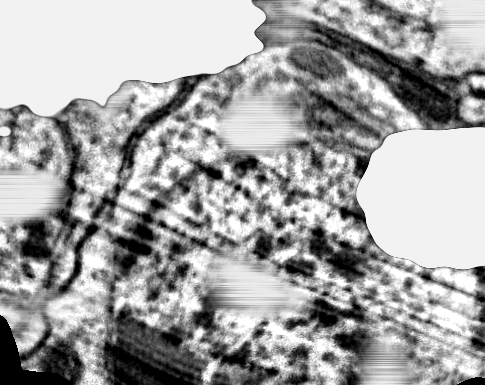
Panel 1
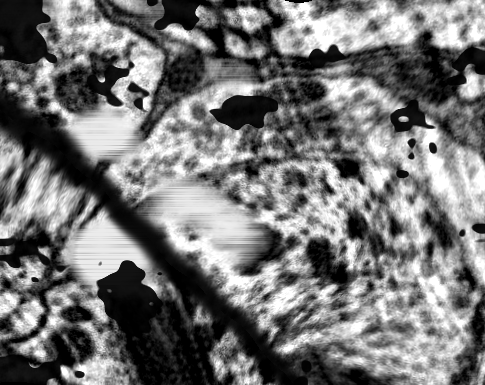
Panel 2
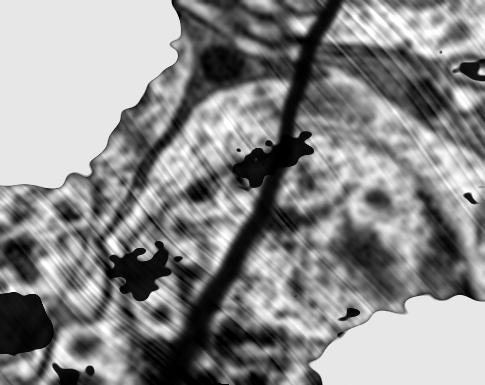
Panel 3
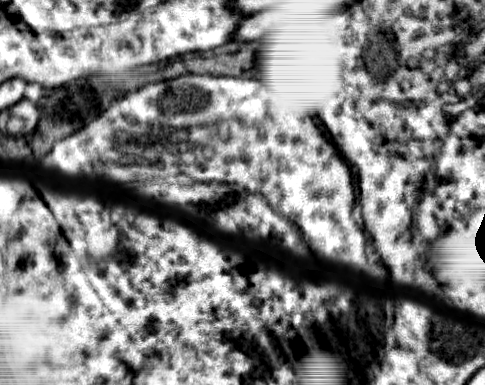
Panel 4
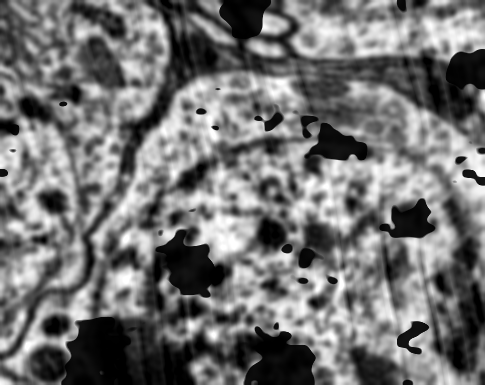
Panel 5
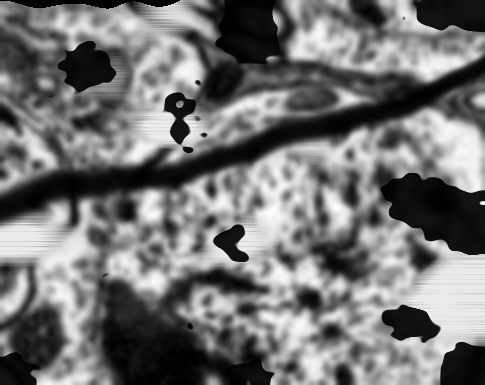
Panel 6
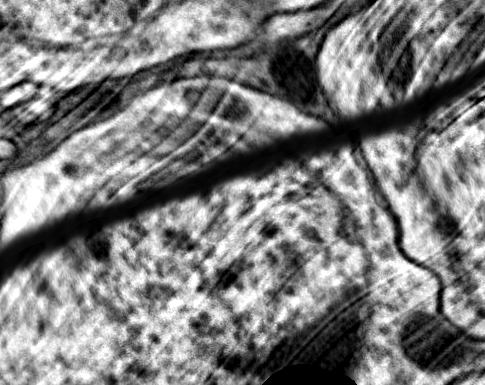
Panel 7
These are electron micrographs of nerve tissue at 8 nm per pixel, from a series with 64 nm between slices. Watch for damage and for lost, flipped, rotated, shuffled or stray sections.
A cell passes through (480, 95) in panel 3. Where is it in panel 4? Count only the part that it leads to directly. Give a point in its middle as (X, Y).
(21, 118)

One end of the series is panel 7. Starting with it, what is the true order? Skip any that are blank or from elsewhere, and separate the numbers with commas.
7, 4, 6, 1, 2, 5, 3

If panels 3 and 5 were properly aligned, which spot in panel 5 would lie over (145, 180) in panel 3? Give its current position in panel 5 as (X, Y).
(135, 164)

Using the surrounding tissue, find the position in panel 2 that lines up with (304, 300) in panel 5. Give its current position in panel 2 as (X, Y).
(268, 318)

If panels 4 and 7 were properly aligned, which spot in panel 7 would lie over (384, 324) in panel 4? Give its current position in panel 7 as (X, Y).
(361, 329)

